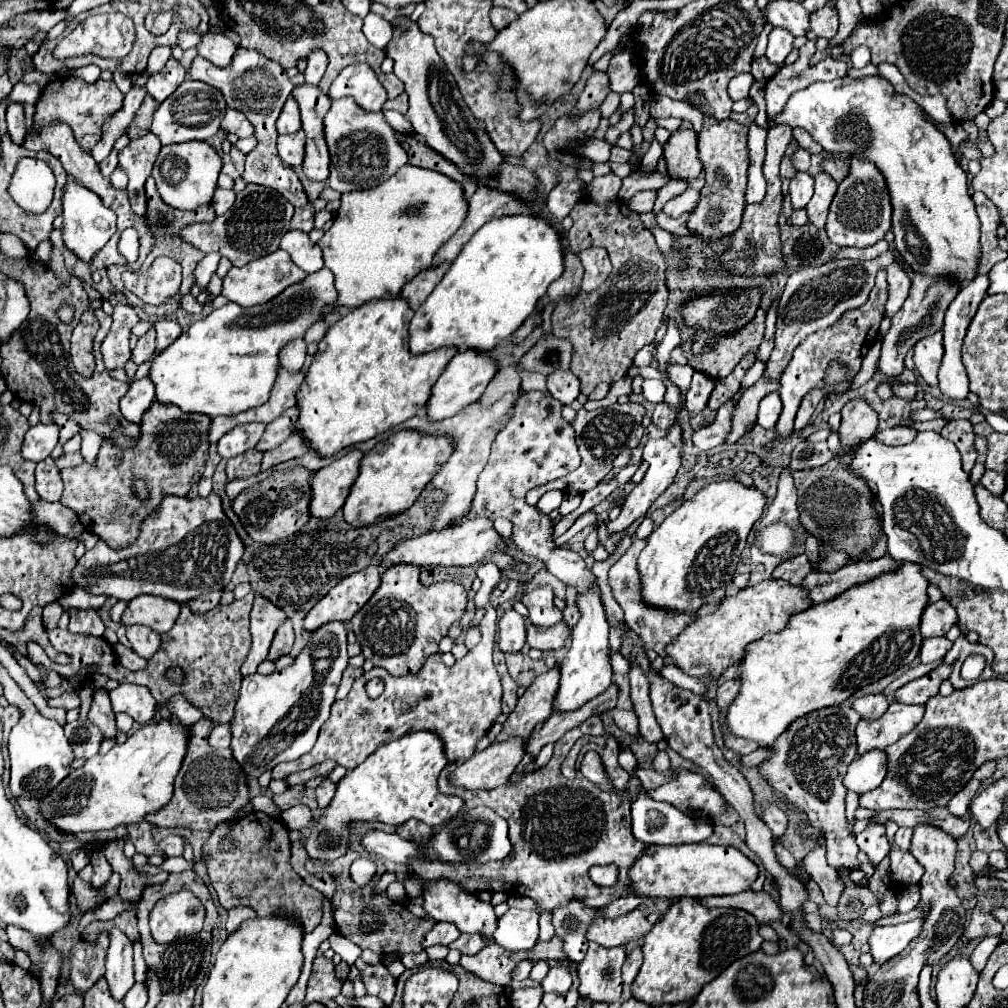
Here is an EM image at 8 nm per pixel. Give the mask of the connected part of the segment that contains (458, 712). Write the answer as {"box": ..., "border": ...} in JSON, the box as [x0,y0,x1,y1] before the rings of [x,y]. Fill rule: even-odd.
{"box":[273,562,501,778],"border":[[[485,562],[477,576],[483,580],[481,590],[475,594],[475,604],[485,606],[485,616],[479,622],[481,642],[467,652],[465,658],[457,660],[453,666],[441,662],[441,654],[429,656],[423,668],[409,676],[389,676],[385,668],[373,668],[355,680],[349,696],[337,700],[331,708],[329,720],[321,726],[315,746],[301,758],[293,762],[283,762],[273,768],[273,778],[285,778],[287,774],[307,770],[323,760],[335,760],[339,766],[353,770],[369,754],[373,754],[381,744],[397,740],[415,730],[435,730],[445,742],[449,762],[465,762],[475,754],[477,742],[487,736],[495,718],[501,714],[501,680],[493,666],[493,650],[497,636],[497,610],[491,604],[491,590],[501,580],[501,570],[493,562]],[[371,678],[381,678],[385,682],[385,692],[371,700],[365,694],[365,682]]]}

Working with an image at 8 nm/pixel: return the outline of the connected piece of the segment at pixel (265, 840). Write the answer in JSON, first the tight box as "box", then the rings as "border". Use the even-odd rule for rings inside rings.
{"box":[203,812,321,932],"border":[[[251,812],[239,820],[221,822],[203,844],[203,858],[211,878],[211,886],[223,908],[233,908],[239,904],[251,906],[259,916],[283,910],[297,914],[305,932],[311,932],[321,922],[321,892],[307,886],[301,876],[289,864],[291,860],[291,840],[287,826],[267,816],[265,812]],[[231,836],[237,844],[231,852],[219,850],[219,840]]]}

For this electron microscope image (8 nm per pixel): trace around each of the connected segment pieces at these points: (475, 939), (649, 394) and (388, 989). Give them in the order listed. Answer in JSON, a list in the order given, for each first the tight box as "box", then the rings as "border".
[{"box":[449,934,485,954],"border":[[[461,934],[457,944],[449,944],[449,948],[457,948],[461,950],[461,954],[475,954],[485,946],[485,940],[481,940],[481,936],[469,936],[469,934]]]},{"box":[643,380,665,404],"border":[[[645,380],[643,382],[643,396],[649,400],[649,402],[658,404],[663,400],[663,394],[665,394],[665,386],[661,380]]]},{"box":[355,960,395,1006],"border":[[[357,960],[355,966],[359,968],[367,994],[373,994],[377,998],[381,998],[387,1006],[391,1006],[393,996],[395,996],[395,978],[391,976],[391,972],[383,966],[383,964],[375,964],[375,966],[367,966],[363,960]]]}]

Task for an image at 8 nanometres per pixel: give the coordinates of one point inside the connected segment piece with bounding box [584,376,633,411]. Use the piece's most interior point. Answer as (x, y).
(623, 387)

